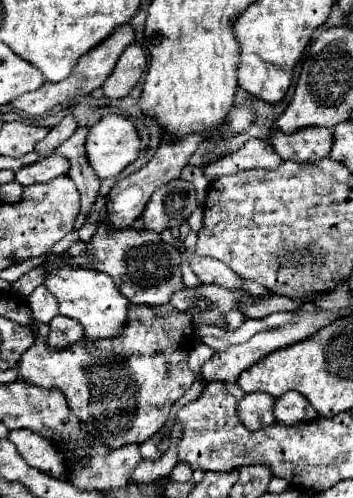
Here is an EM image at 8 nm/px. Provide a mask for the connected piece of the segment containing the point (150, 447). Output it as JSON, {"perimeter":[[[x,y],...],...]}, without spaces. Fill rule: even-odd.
{"perimeter":[[[158,432],[152,440],[148,440],[148,442],[144,442],[142,446],[140,446],[140,450],[142,450],[142,456],[144,458],[160,458],[160,454],[158,454],[158,444],[160,444],[160,438],[162,438],[162,434]]]}

